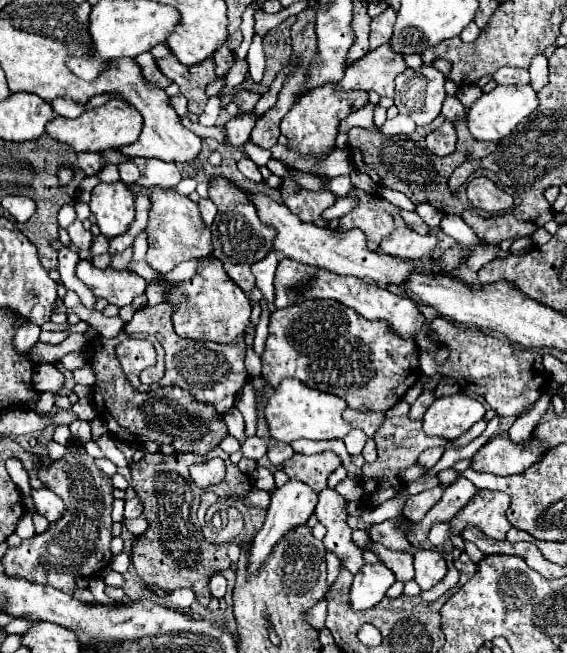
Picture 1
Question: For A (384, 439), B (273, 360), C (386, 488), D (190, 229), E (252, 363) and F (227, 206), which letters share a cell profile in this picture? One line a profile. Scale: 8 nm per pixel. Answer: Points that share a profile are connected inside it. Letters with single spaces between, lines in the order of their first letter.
A C
B
D
E
F

